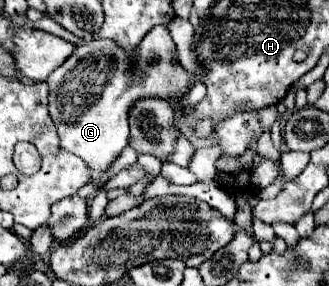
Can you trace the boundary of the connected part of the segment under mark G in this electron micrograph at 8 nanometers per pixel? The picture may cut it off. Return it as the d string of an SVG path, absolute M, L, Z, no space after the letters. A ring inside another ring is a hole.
M167 25L153 27L143 41L137 45L135 55L131 57L125 49L111 39L91 39L75 49L75 53L63 63L63 67L55 69L49 83L49 113L61 137L61 147L79 155L87 165L91 165L91 181L105 181L107 167L119 157L119 153L129 143L129 111L131 107L145 97L159 97L165 101L179 101L193 85L195 77L183 69L183 65L173 63L175 43L171 39Z

